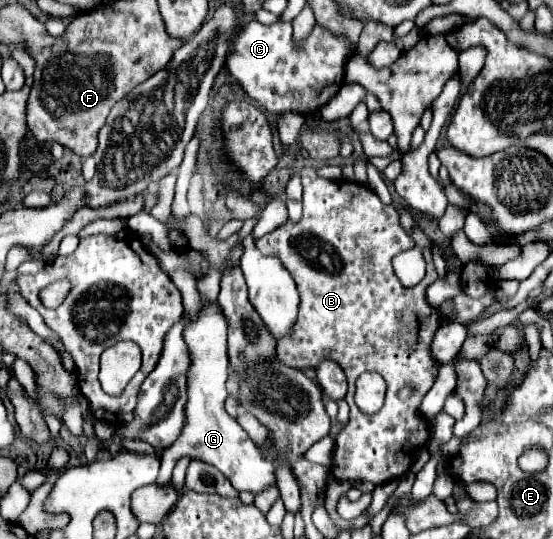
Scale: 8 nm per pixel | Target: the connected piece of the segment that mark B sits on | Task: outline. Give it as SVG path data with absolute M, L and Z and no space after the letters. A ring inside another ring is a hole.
M302 169L303 217L295 223L287 219L281 227L257 239L255 245L261 253L271 253L281 259L285 269L297 283L299 289L299 315L287 337L277 341L277 359L279 363L295 369L317 367L323 359L333 359L341 365L349 381L347 403L351 407L347 427L335 439L335 453L331 473L337 481L371 481L375 485L399 479L405 475L411 455L417 447L425 447L429 441L429 427L419 415L419 405L425 393L433 387L433 381L439 371L439 363L431 357L431 339L435 335L437 323L441 325L439 309L433 309L427 303L427 287L437 279L433 267L431 251L425 247L423 255L427 261L425 279L405 289L393 273L391 259L407 249L413 249L413 239L399 227L397 211L391 205L383 205L381 199L367 185L349 183L349 181L329 181L321 179L315 169ZM363 371L379 373L387 383L387 397L381 411L365 415L355 407L355 381Z

